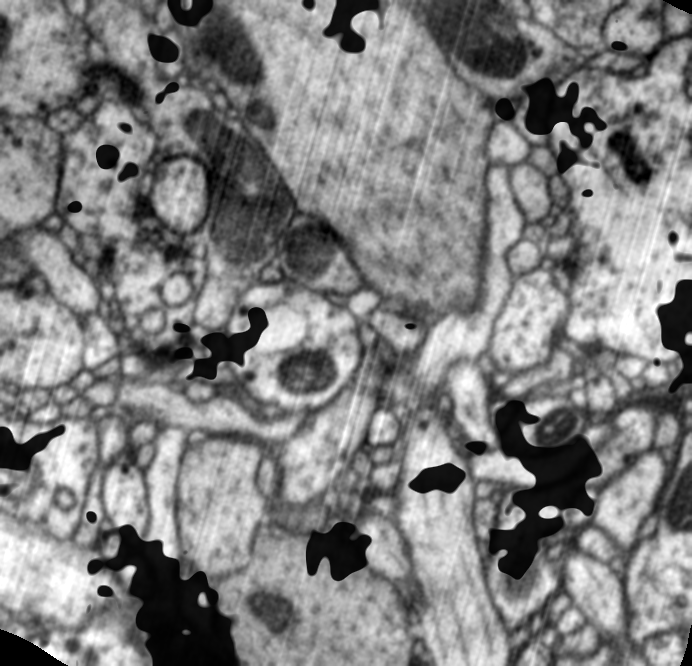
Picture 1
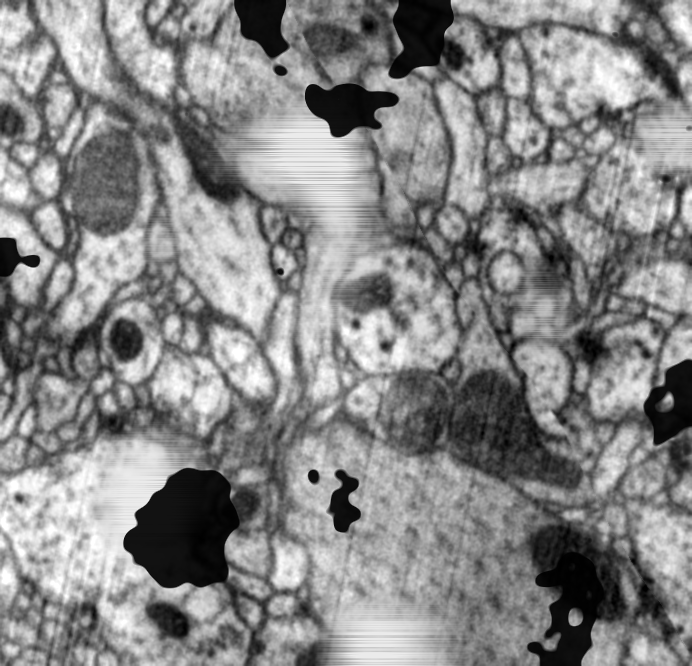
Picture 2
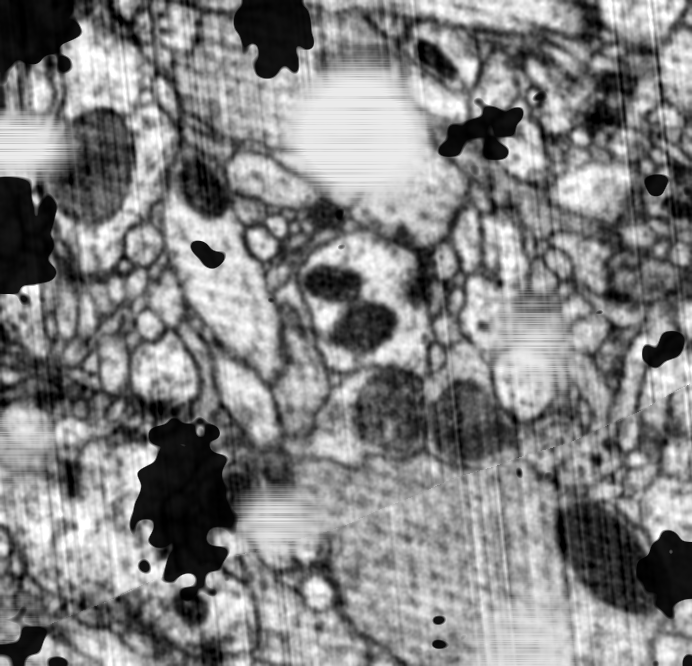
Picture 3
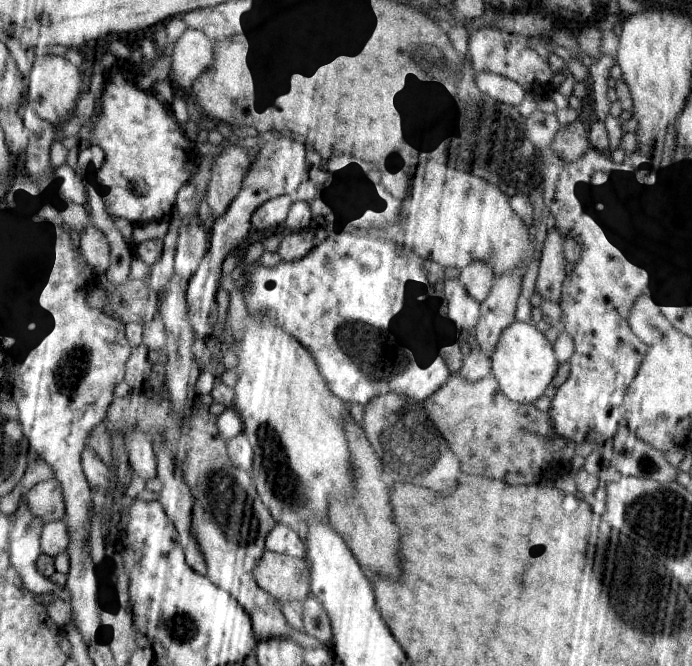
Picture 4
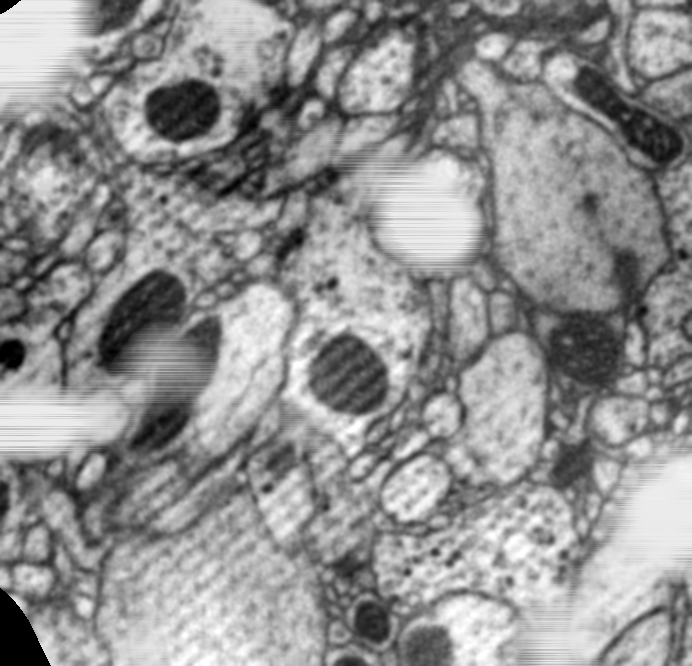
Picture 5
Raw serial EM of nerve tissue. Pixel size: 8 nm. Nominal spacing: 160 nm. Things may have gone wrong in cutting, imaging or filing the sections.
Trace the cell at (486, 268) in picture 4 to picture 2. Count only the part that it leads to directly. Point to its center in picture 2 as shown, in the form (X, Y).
(467, 187)

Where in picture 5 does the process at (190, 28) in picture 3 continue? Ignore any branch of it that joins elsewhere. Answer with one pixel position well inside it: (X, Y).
(493, 47)

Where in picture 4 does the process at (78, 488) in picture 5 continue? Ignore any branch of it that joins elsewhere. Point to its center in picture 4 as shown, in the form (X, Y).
(316, 621)

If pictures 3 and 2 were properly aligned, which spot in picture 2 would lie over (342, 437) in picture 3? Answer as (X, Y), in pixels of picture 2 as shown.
(366, 444)

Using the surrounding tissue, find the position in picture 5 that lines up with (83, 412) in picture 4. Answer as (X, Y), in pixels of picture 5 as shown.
(139, 153)

